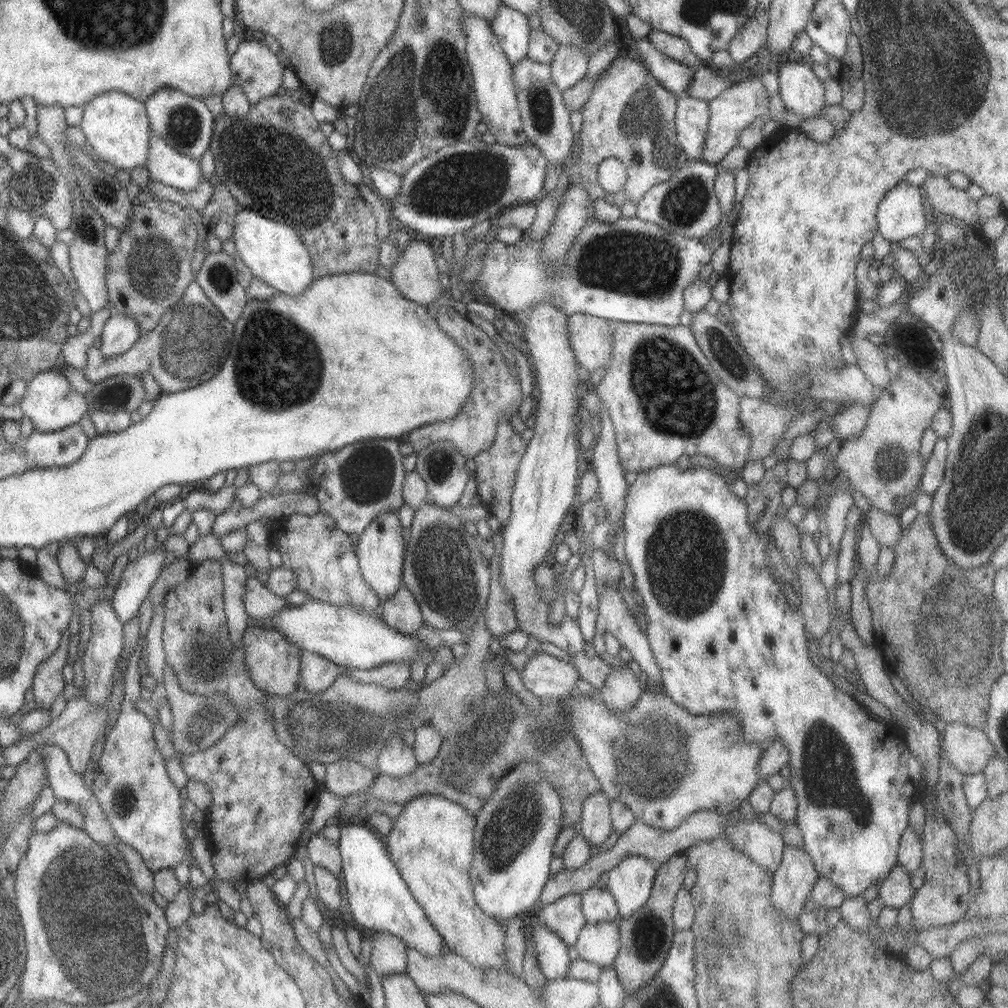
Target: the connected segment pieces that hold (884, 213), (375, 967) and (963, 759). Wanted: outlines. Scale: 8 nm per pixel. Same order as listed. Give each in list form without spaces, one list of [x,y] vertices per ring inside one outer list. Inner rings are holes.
[[[905,182],[895,184],[881,198],[876,208],[876,231],[889,243],[921,236],[925,214],[921,206],[921,190]]]
[[[372,934],[372,944],[369,966],[377,977],[390,976],[390,974],[403,974],[406,968],[405,952],[408,947],[391,934]]]
[[[946,723],[939,738],[939,754],[962,775],[981,773],[994,756],[993,745],[981,729],[963,723]]]

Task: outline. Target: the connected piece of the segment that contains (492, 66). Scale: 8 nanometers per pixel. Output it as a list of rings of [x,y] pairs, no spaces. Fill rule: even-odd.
[[[464,12],[460,26],[462,26],[461,31],[464,32],[465,36],[467,67],[471,73],[471,88],[481,122],[487,127],[487,131],[493,134],[494,142],[497,144],[508,147],[527,144],[513,90],[511,64],[501,53],[498,41],[490,29],[490,24]]]

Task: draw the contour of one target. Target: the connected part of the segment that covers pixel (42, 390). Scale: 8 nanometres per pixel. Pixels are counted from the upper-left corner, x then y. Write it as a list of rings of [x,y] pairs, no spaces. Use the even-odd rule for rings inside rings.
[[[53,367],[39,372],[25,385],[25,391],[18,405],[22,416],[27,416],[31,421],[32,430],[39,433],[58,431],[73,425],[87,413],[83,394],[73,392],[67,379]]]

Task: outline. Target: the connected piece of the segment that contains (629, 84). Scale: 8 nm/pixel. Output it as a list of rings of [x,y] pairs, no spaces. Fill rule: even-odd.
[[[627,56],[615,58],[609,64],[609,68],[597,78],[597,82],[593,84],[593,90],[588,93],[588,98],[580,109],[583,123],[578,132],[579,151],[577,156],[573,157],[572,145],[569,156],[563,160],[569,183],[577,181],[594,201],[604,200],[618,207],[623,204],[624,200],[630,200],[633,204],[637,204],[637,201],[649,188],[667,180],[687,160],[675,140],[674,113],[676,112],[676,102],[677,96],[663,88],[654,76],[649,74],[649,70],[643,64],[627,58]],[[605,158],[615,158],[625,165],[625,184],[619,192],[609,193],[601,190],[596,180],[597,167]]]

